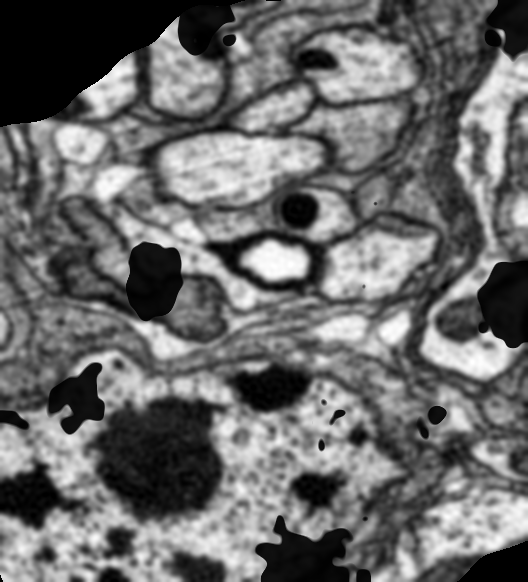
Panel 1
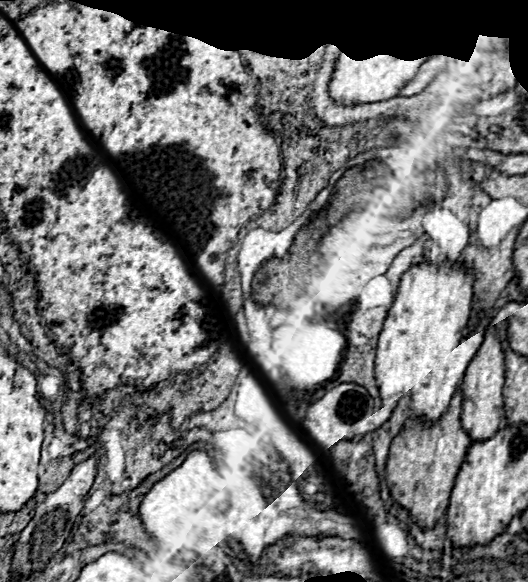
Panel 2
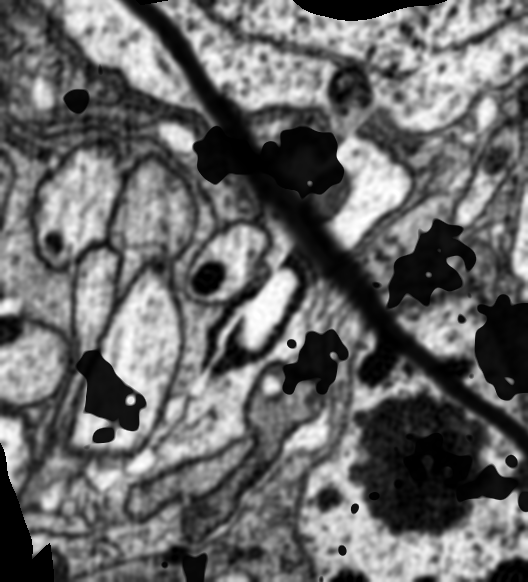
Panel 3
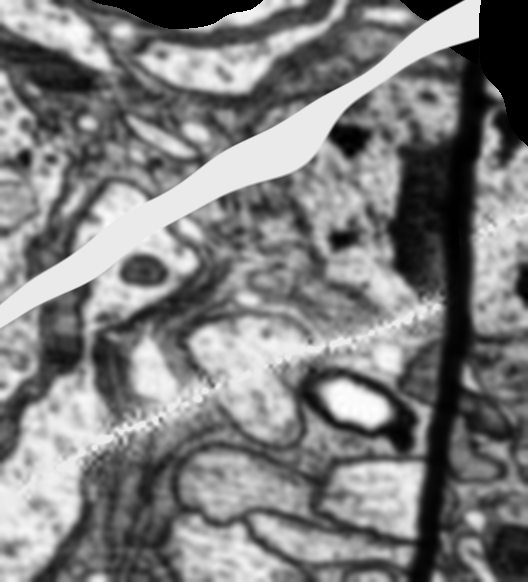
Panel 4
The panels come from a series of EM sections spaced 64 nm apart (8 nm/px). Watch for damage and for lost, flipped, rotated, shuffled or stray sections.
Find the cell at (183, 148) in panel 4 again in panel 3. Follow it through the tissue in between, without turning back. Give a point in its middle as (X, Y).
(504, 151)

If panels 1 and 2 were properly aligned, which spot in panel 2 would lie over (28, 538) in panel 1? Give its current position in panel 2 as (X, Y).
(132, 53)

